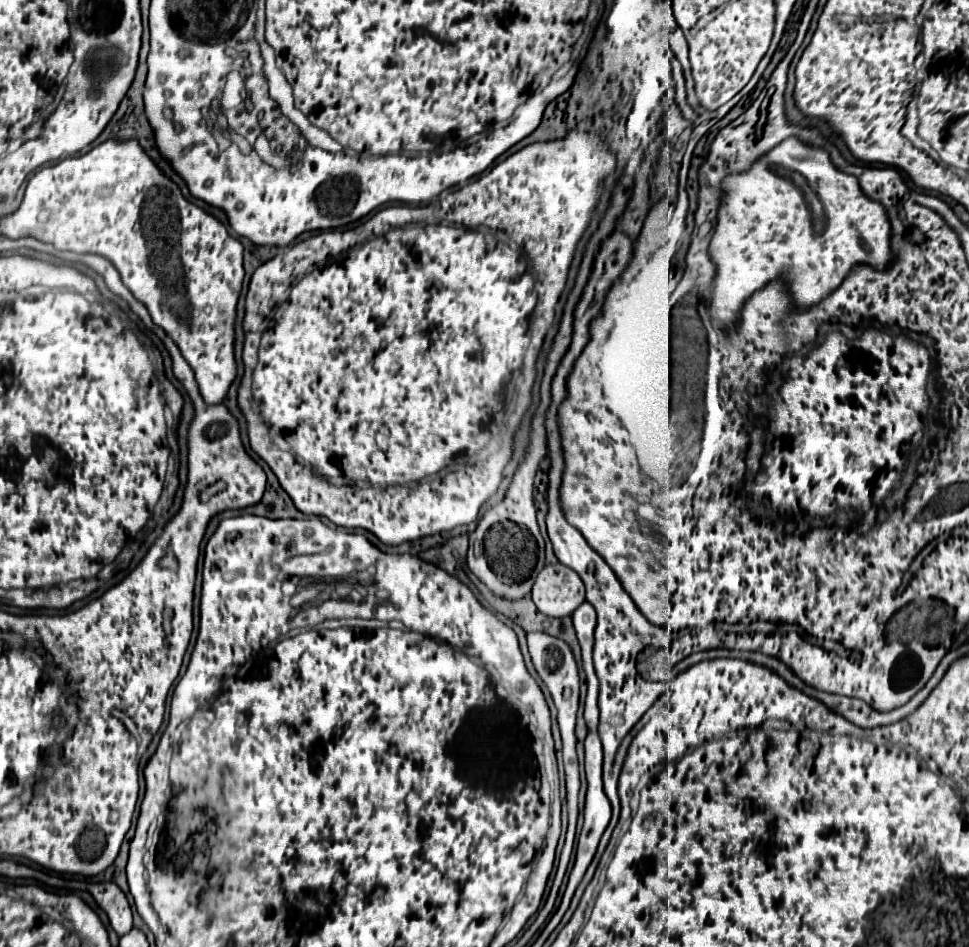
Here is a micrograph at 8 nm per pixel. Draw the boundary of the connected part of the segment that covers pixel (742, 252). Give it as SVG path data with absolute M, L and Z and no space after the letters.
M794 136L786 138L786 142L774 146L746 172L724 178L720 190L722 200L708 254L716 266L714 282L734 282L734 286L712 286L708 314L720 330L736 326L746 298L772 280L784 280L796 306L804 300L804 308L812 308L834 292L854 266L868 264L874 270L886 270L894 262L890 248L892 226L884 206L862 192L856 176L840 172L830 162L830 154L820 146L808 146Z

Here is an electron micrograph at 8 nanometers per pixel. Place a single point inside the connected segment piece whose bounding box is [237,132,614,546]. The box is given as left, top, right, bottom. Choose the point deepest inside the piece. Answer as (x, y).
(437, 332)

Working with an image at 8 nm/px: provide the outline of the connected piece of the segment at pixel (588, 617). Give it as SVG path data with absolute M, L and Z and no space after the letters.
M582 602L578 610L572 614L574 628L582 646L582 662L584 662L584 672L586 672L587 695L588 690L594 690L594 678L598 678L593 664L594 631L596 628L596 610L588 602Z

